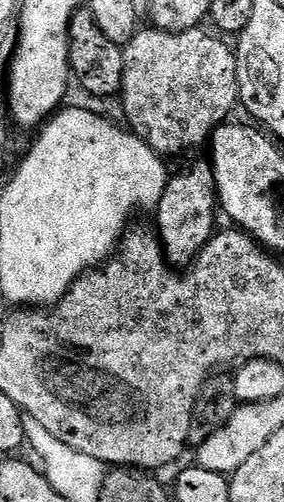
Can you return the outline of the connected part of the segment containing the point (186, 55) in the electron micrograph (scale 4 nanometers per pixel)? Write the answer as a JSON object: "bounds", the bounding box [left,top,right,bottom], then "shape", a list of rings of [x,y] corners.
{"bounds":[120,26,240,158],"shape":[[[153,26],[147,27],[145,30],[139,30],[132,38],[132,42],[128,42],[124,46],[122,57],[124,58],[124,82],[122,83],[122,91],[120,93],[120,101],[122,100],[122,108],[126,111],[125,123],[141,138],[145,140],[159,156],[169,158],[169,156],[178,156],[181,152],[186,152],[189,148],[198,148],[202,143],[204,145],[211,139],[214,131],[222,124],[227,123],[231,119],[234,107],[240,103],[238,99],[238,79],[236,78],[236,70],[238,69],[238,58],[233,47],[230,48],[217,35],[209,36],[208,33],[202,32],[201,27],[193,28],[187,32],[162,32]]]}

